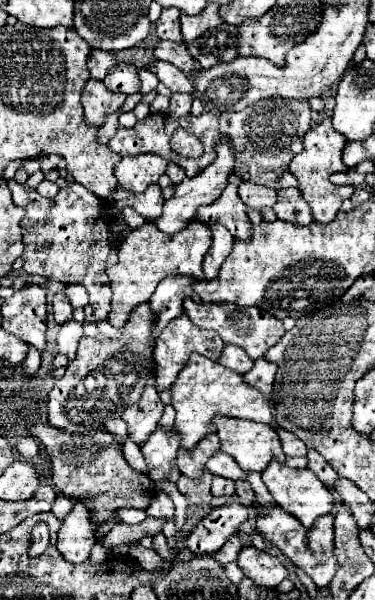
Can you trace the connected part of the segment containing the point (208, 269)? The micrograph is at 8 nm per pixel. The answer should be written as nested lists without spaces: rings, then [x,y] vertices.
[[[210,226],[212,230],[212,236],[214,236],[214,242],[204,258],[204,282],[210,282],[212,278],[216,278],[224,258],[232,252],[232,244],[234,244],[234,238],[232,234],[224,228],[224,226]]]

